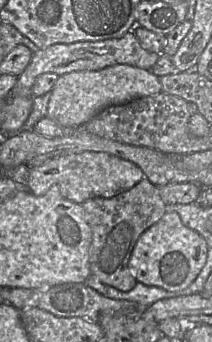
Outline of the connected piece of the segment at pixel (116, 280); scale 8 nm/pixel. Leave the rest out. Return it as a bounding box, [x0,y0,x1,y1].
[81,177,168,292]

